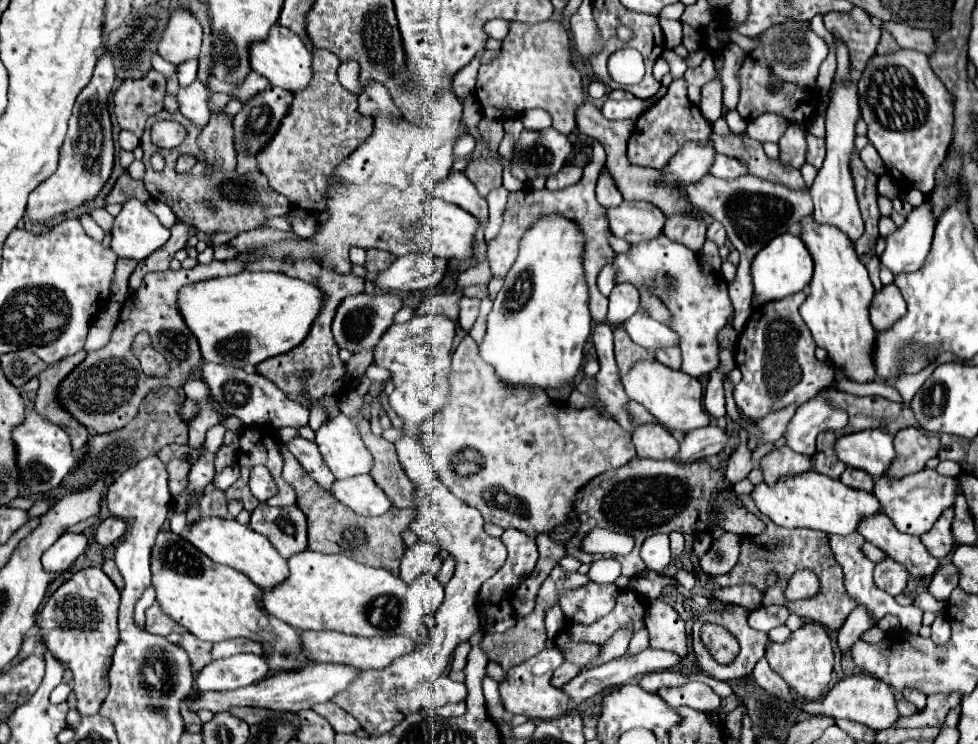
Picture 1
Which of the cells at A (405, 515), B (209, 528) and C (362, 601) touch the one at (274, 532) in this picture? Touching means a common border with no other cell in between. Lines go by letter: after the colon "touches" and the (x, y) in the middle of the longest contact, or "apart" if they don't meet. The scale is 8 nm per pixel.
A: touches (306, 524)
B: touches (269, 541)
C: touches (297, 553)

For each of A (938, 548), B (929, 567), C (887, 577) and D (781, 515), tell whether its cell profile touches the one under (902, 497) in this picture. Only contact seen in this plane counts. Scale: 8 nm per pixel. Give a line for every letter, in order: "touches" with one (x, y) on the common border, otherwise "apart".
A: touches (935, 522)
B: touches (898, 527)
C: apart
D: touches (878, 500)

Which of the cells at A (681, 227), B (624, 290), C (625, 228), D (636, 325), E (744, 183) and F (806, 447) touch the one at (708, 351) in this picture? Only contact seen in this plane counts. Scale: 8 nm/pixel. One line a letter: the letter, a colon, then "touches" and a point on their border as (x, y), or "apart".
A: touches (680, 243)
B: touches (627, 281)
C: touches (646, 241)
D: touches (676, 332)
E: touches (730, 297)
F: apart

